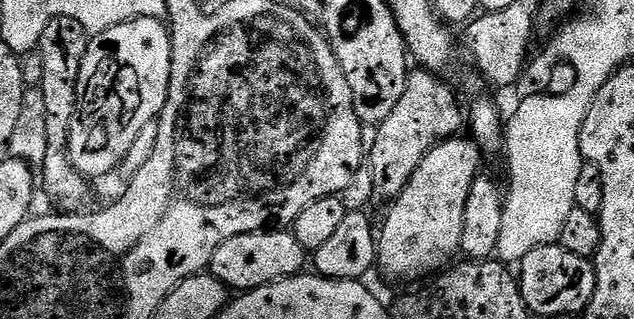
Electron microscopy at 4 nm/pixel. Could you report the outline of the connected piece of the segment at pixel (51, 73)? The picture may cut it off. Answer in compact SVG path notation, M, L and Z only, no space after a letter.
M59 16L43 28L43 36L39 47L41 54L41 82L39 88L43 92L43 101L47 108L47 156L39 167L39 178L43 181L43 189L53 197L54 203L62 211L77 212L89 198L90 179L80 174L73 166L73 161L69 159L69 133L77 117L77 86L79 84L79 72L83 68L83 60L89 51L91 35L85 31L83 24L79 20L71 20L71 16Z

